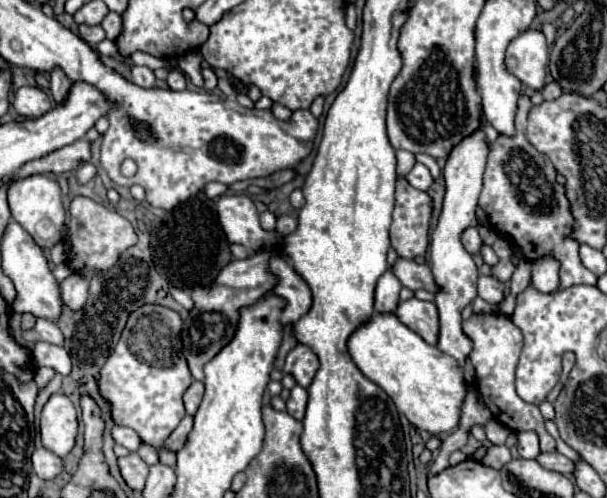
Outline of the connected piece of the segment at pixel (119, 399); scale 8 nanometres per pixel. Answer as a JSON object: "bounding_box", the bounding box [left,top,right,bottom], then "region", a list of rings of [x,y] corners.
{"bounding_box":[100,304,192,444],"region":[[[146,304],[130,314],[114,352],[100,372],[100,394],[112,402],[112,418],[118,426],[128,426],[148,444],[162,444],[166,436],[186,416],[182,392],[192,384],[192,376],[182,356],[178,332],[182,318],[156,304]]]}

